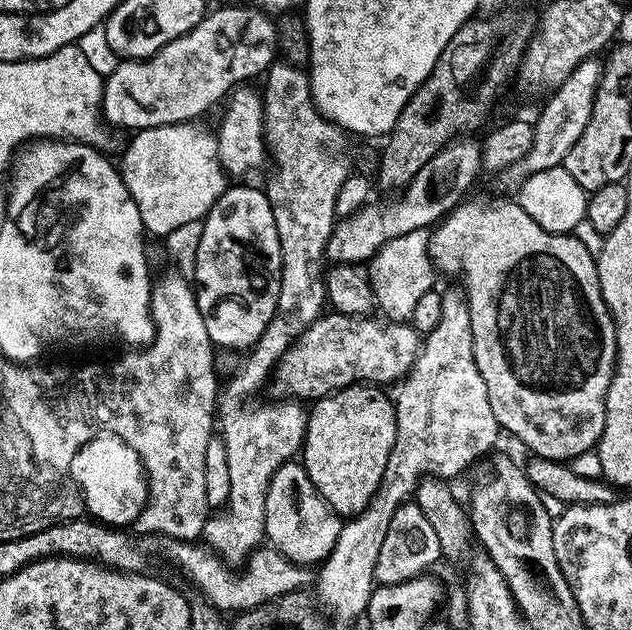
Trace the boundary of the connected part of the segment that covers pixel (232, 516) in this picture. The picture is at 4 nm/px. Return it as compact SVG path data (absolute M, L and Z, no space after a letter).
M276 59L267 68L262 81L263 137L267 140L270 160L275 160L275 174L272 175L271 182L265 185L265 192L273 207L273 219L277 223L277 235L281 239L283 266L277 311L269 327L265 327L259 344L244 356L248 357L244 359L243 366L232 375L228 385L226 382L222 386L217 402L217 433L225 443L225 455L229 463L229 499L226 506L216 512L219 513L216 517L215 514L208 516L202 540L227 563L246 561L251 552L264 544L265 495L271 476L303 448L303 436L307 434L308 410L302 409L299 406L302 404L295 399L255 401L255 396L262 389L264 392L280 355L325 312L325 281L321 276L321 269L319 273L319 260L324 260L331 232L335 230L337 191L341 191L341 183L345 183L345 179L353 173L346 153L348 134L319 110L311 94L310 76L300 66Z

